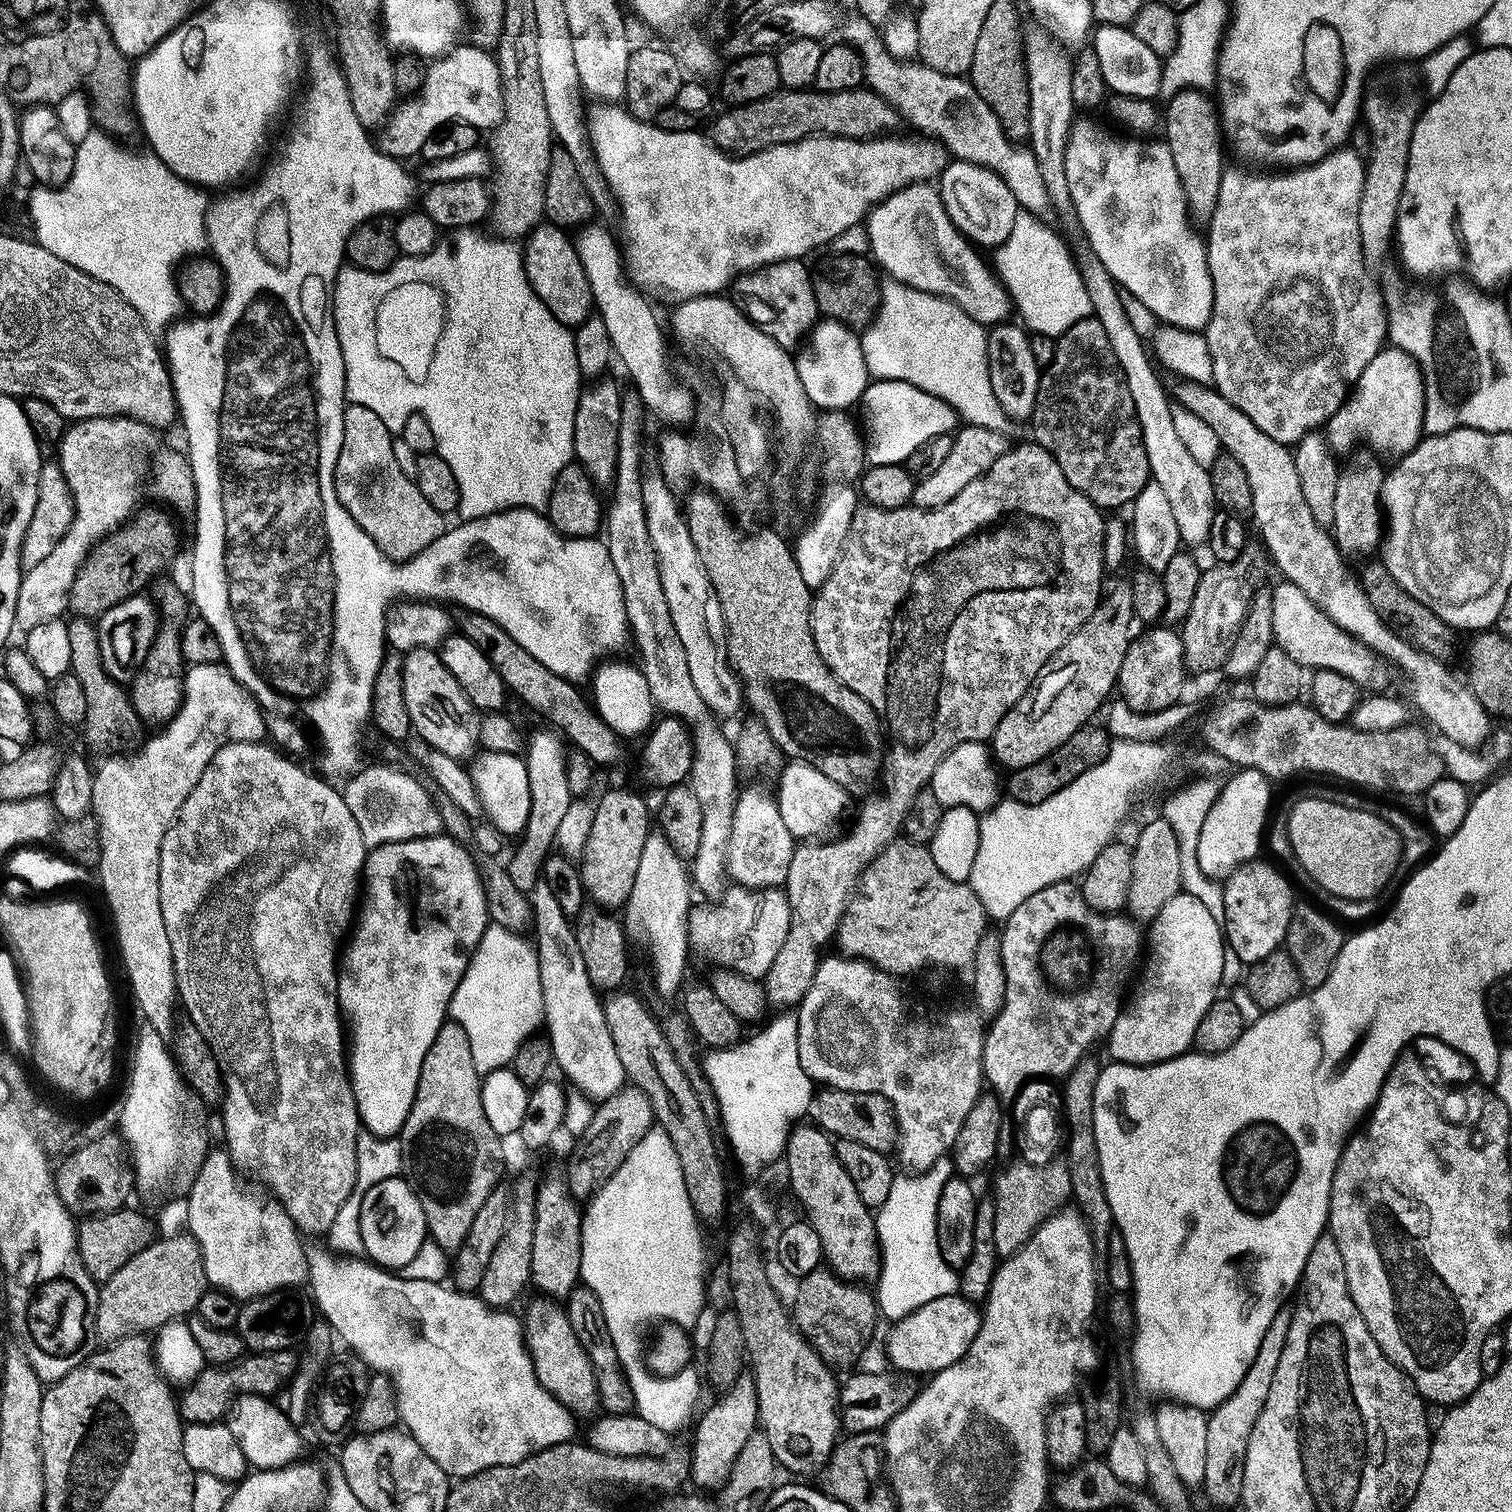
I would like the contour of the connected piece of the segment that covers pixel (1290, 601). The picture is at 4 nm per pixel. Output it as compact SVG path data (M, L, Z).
M1285 580L1279 583L1271 589L1275 645L1309 669L1338 670L1338 674L1346 674L1346 678L1361 686L1378 683L1380 668L1376 665L1377 653L1357 637L1341 630L1313 600L1302 594L1298 586Z

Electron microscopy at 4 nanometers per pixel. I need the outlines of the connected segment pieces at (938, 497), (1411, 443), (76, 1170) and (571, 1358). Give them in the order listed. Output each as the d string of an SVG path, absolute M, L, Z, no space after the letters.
M964 424L952 436L950 454L938 465L938 470L934 471L934 474L917 479L912 504L917 508L946 506L950 498L956 497L961 490L966 490L966 486L970 486L974 478L986 474L986 470L990 470L990 466L994 466L994 462L1002 458L1002 454L1010 447L1008 440L1009 437L998 430L986 430L986 426Z
M1385 346L1370 366L1362 370L1345 405L1326 425L1326 437L1333 453L1348 452L1359 440L1365 440L1381 457L1408 455L1424 432L1424 374L1415 358L1395 346Z
M115 1131L82 1146L59 1163L54 1168L56 1193L69 1212L81 1217L101 1216L104 1212L116 1212L131 1201L128 1199L134 1193L134 1169L130 1153Z
M536 1298L522 1313L522 1321L524 1343L528 1345L528 1353L541 1386L577 1417L587 1412L599 1413L602 1405L598 1382L594 1378L590 1358L586 1358L586 1350L582 1350L578 1334L574 1334L574 1326L570 1326L567 1311L551 1298Z

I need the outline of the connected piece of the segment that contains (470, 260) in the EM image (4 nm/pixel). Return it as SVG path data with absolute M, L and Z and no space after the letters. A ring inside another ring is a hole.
M476 230L457 231L453 240L439 243L425 256L401 255L384 272L367 272L366 269L353 266L341 267L336 286L332 289L332 317L336 323L338 342L342 346L347 403L374 410L374 414L382 418L388 431L393 434L403 433L404 423L412 416L424 416L430 430L434 430L435 455L442 457L446 466L454 470L460 491L458 512L464 520L477 520L495 512L505 512L508 508L540 510L547 505L558 474L574 460L574 414L582 391L582 375L575 354L574 335L568 326L554 318L554 314L531 288L523 266L521 245L501 238L487 240L478 233Z

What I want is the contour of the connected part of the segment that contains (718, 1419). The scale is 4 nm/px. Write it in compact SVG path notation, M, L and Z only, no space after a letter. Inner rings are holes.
M742 1374L736 1383L723 1393L721 1404L712 1404L704 1413L699 1413L695 1421L696 1434L692 1438L692 1480L700 1490L706 1488L721 1489L728 1483L728 1475L742 1454L742 1446L746 1446L746 1438L757 1431L760 1411L756 1397L756 1383L751 1374Z

